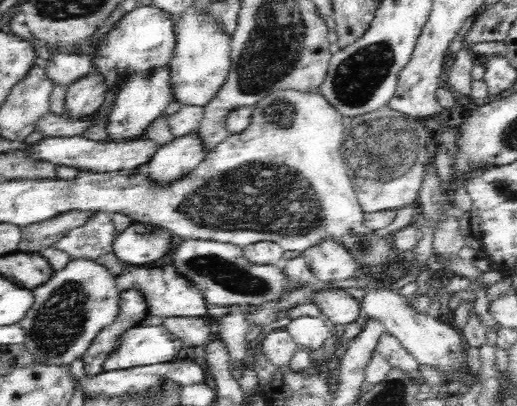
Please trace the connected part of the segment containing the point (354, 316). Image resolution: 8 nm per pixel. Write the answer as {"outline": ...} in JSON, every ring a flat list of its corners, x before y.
{"outline":[[345,289,323,290,313,295,313,302,320,308,330,325,349,325,363,322,363,311,359,300,349,295]]}

